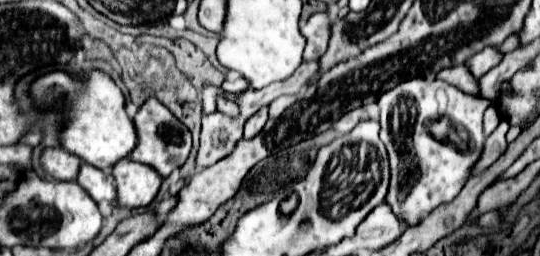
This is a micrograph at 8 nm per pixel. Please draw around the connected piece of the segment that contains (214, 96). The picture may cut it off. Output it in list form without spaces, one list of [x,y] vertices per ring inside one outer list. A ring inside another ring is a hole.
[[[205,87],[205,89],[203,89],[203,93],[201,93],[201,97],[203,97],[203,105],[215,105],[219,97],[223,97],[223,99],[229,99],[229,101],[237,103],[237,95],[225,93],[221,87]]]

